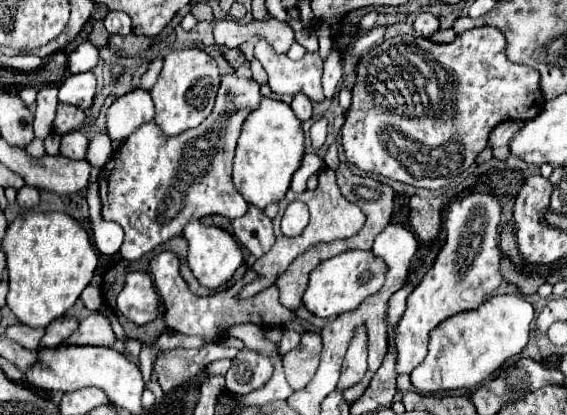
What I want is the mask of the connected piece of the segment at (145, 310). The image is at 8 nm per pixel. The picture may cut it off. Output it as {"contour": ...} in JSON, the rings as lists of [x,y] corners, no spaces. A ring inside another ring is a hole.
{"contour":[[[134,271],[126,275],[116,309],[136,325],[150,323],[156,317],[156,289],[149,273]]]}

